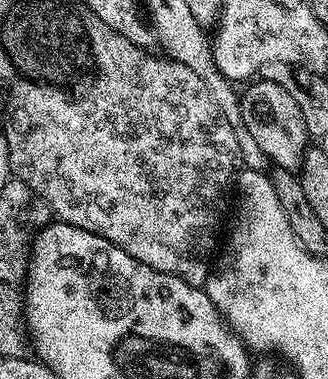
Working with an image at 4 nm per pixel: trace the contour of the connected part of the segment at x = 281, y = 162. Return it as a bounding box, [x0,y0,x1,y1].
[240,78,312,174]

